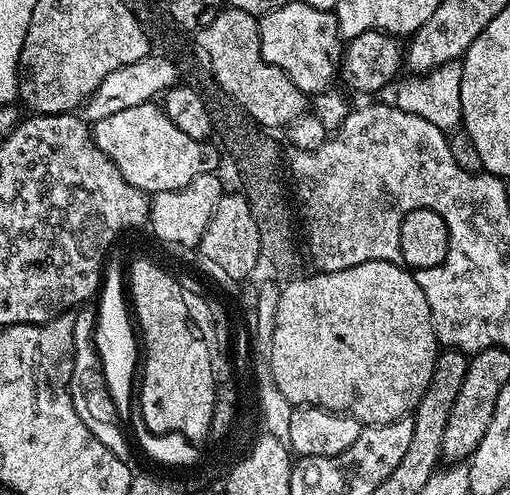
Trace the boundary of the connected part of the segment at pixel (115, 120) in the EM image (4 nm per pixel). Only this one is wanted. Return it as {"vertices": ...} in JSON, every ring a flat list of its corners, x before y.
{"vertices":[[155,102,134,105,134,109,122,109,122,113,110,113,110,117,91,124,90,130,96,147,114,161,122,177,145,193,182,189,182,185,190,185,194,177,213,174,221,155,215,142,186,137,186,133,166,117,163,106]]}

